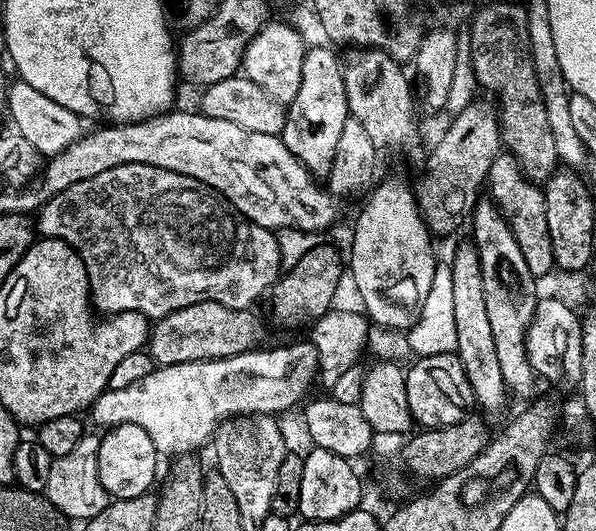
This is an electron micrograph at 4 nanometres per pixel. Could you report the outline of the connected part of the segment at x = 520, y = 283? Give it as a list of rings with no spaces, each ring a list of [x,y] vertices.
[[[481,197],[476,203],[470,219],[471,230],[470,241],[476,247],[478,260],[482,264],[482,289],[486,292],[486,313],[494,335],[498,365],[502,368],[502,380],[515,397],[517,394],[520,398],[531,399],[538,379],[534,368],[530,368],[530,360],[526,354],[526,336],[538,301],[537,279],[532,277],[526,259],[518,249],[518,240],[514,240],[510,226],[506,224],[502,212],[491,197]]]

